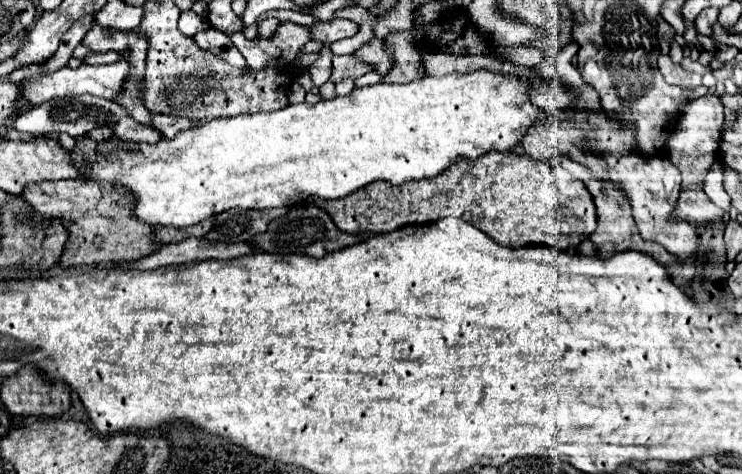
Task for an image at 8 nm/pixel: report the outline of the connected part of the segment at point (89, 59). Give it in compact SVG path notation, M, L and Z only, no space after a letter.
M89 53L83 63L87 65L97 65L97 63L115 63L117 59L121 59L117 53Z

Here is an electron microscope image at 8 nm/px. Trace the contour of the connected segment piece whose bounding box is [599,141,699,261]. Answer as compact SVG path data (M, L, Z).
M633 141L633 145L625 145L623 153L633 155L633 151L637 157L623 157L623 161L607 161L611 167L605 167L603 175L599 179L615 183L615 187L627 195L627 201L633 211L633 219L635 219L643 239L653 239L653 241L661 243L667 251L677 255L679 261L685 261L687 257L691 257L695 253L695 249L697 249L695 241L699 237L691 223L673 219L673 211L677 209L677 199L679 199L681 173L665 157L645 157L637 149L635 141Z

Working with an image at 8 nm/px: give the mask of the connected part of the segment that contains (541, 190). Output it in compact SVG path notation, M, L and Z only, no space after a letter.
M489 151L475 161L463 159L437 177L407 181L397 189L393 189L393 185L385 181L377 181L377 183L369 183L365 189L359 189L357 193L351 193L349 197L343 197L341 201L321 201L317 197L313 201L333 217L333 221L343 233L353 233L353 235L391 233L395 229L401 229L403 225L425 225L429 221L437 221L453 215L475 225L477 229L481 229L483 233L487 233L499 245L505 247L551 245L567 251L567 249L577 249L577 245L585 241L597 227L597 215L595 215L591 193L585 189L581 181L569 179L559 167L549 165L547 161L531 159L529 155L499 153L499 151Z

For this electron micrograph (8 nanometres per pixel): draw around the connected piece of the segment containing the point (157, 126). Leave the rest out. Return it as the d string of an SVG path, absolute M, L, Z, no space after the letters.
M153 115L153 129L159 131L165 139L175 137L175 133L193 127L195 123L183 117L169 117L169 115Z

